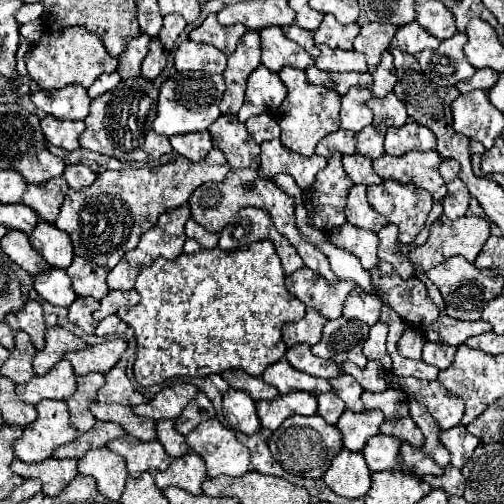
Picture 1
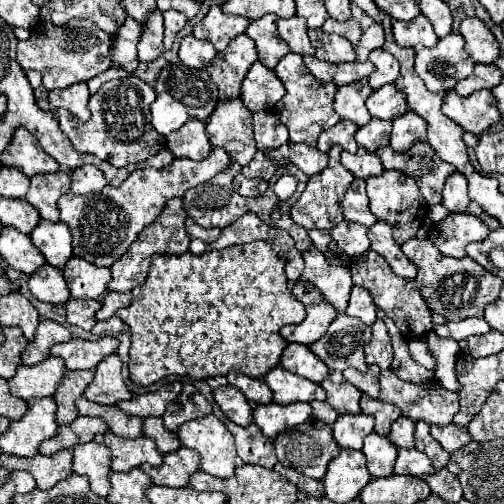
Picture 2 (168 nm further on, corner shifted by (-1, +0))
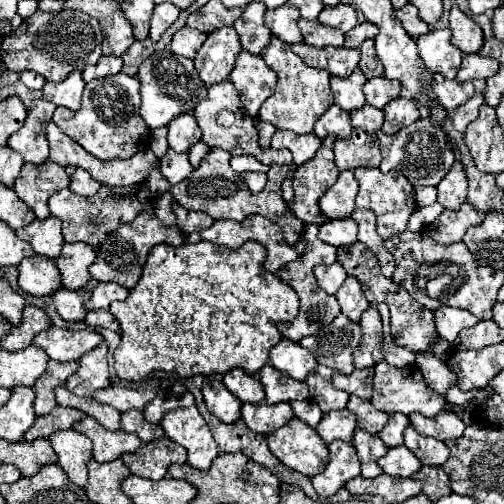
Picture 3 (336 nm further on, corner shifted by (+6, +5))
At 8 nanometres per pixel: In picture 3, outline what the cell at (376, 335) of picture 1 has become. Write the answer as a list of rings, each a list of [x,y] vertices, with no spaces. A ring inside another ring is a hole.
[[[369,306],[361,318],[363,338],[359,348],[355,350],[355,366],[369,368],[381,362],[383,356],[383,332],[381,332],[381,316],[375,306]]]

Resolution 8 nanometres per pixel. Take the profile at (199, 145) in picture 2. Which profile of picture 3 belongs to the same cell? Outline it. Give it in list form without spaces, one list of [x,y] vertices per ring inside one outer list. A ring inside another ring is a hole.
[[[193,114],[177,116],[169,126],[169,146],[175,152],[187,152],[193,144],[201,140],[201,128]]]

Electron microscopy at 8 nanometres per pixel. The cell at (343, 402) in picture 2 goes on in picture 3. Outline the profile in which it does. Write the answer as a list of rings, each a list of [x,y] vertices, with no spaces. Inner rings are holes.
[[[317,366],[317,368],[305,378],[305,384],[309,386],[311,400],[313,400],[315,404],[319,404],[319,408],[323,410],[323,414],[327,414],[327,412],[331,412],[331,410],[343,410],[343,408],[347,406],[347,400],[349,400],[349,394],[345,394],[343,390],[333,388],[333,384],[331,384],[331,374],[333,374],[331,368]]]

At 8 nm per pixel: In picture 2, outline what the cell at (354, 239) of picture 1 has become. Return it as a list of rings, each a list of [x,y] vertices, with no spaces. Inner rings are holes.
[[[342,221],[330,229],[330,235],[340,245],[340,249],[344,249],[344,253],[348,253],[350,257],[356,257],[370,249],[370,241],[364,225]]]

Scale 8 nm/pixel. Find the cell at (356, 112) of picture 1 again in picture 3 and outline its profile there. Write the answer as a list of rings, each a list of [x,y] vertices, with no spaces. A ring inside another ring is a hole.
[[[359,68],[347,78],[331,78],[333,102],[347,112],[361,108],[365,104],[365,96],[361,92],[365,82],[367,82],[367,78],[363,76],[363,72]]]

